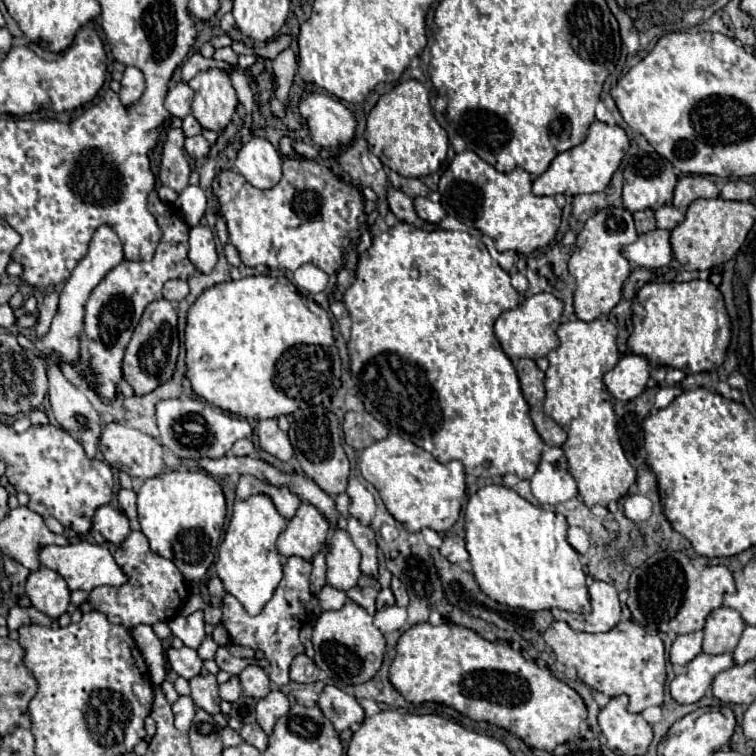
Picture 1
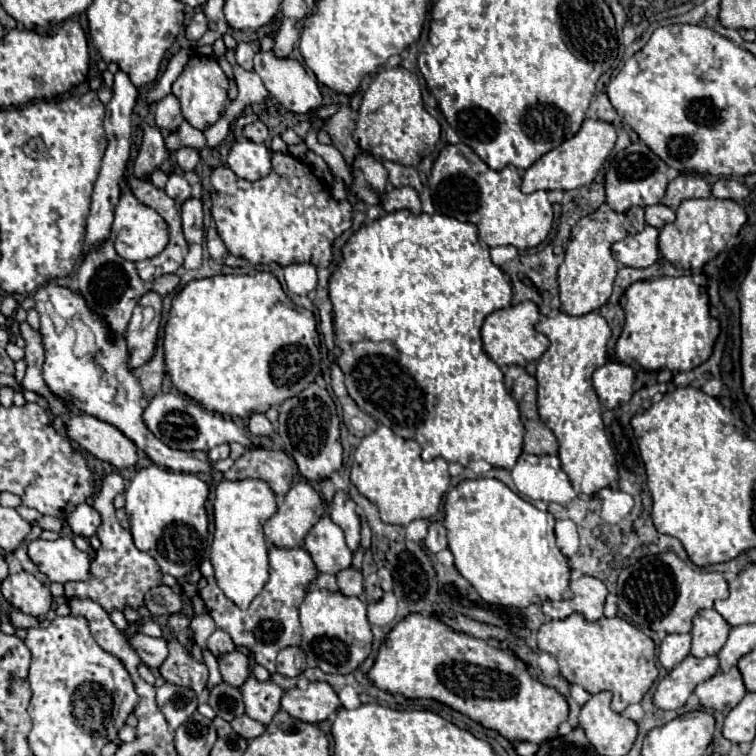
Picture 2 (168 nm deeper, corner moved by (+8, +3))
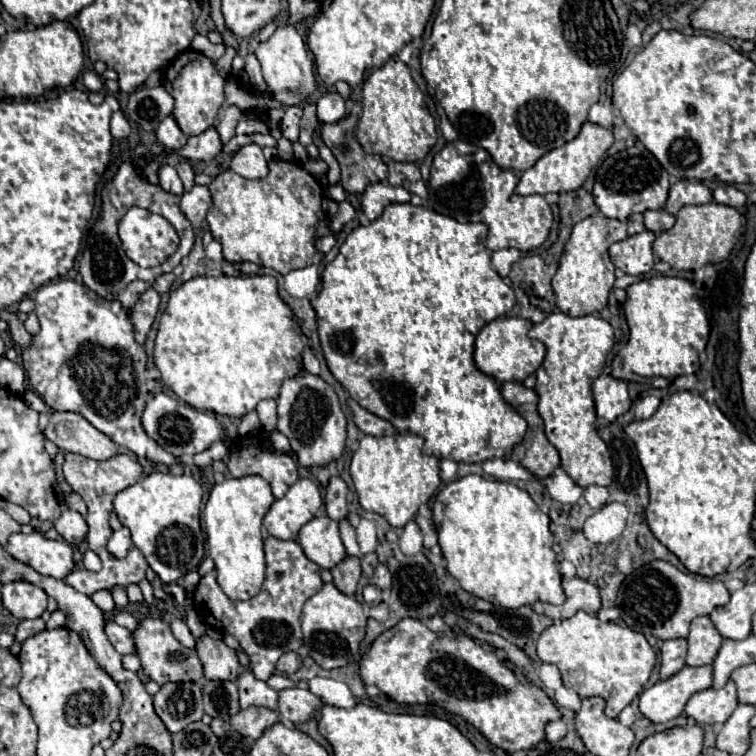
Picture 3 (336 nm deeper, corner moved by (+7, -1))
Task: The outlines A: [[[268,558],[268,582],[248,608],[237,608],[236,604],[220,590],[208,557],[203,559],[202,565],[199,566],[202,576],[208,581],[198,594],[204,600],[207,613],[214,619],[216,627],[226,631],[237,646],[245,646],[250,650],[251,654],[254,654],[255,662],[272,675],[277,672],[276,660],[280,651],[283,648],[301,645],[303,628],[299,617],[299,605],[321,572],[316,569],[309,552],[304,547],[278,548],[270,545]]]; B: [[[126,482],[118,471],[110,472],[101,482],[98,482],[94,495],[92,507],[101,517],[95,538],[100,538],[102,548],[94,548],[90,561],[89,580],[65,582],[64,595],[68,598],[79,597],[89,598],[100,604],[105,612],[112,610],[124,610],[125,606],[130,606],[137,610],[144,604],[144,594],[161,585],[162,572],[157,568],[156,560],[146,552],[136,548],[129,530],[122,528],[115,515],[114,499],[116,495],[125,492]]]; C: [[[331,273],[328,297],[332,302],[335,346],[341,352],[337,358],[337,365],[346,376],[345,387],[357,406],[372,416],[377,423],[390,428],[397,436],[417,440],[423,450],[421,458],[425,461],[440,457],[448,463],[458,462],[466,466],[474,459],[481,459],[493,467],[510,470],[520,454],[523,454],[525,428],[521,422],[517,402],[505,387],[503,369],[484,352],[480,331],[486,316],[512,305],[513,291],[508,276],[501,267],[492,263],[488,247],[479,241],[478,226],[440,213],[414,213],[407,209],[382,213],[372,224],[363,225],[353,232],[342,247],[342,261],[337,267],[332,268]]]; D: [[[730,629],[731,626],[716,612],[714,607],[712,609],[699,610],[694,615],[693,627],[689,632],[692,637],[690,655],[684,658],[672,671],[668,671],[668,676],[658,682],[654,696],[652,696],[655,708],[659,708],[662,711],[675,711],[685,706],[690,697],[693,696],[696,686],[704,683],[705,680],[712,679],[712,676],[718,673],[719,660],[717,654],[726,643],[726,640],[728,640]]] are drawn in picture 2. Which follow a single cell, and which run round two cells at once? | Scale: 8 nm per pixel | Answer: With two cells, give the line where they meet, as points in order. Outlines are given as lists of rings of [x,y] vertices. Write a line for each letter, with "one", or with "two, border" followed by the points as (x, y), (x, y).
A: one
B: one
C: one
D: two, border (690, 655), (696, 657), (716, 656)

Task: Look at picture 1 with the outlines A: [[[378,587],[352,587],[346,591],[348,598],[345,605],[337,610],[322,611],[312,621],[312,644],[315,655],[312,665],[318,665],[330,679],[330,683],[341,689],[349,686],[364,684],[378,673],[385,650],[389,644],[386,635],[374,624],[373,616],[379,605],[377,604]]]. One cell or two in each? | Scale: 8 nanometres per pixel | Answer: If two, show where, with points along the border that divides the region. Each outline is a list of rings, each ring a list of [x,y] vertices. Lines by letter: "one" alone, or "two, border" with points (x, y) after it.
A: two, border (348, 599), (359, 604), (372, 616)

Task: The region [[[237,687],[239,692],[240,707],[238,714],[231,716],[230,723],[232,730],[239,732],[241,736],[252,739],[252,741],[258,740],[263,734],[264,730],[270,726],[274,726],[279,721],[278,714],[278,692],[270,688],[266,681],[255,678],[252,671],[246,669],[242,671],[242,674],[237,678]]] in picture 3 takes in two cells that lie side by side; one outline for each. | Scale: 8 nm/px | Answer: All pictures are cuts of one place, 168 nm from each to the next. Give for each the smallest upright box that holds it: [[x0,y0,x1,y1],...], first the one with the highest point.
[[237,669,278,711],[230,707,279,742]]

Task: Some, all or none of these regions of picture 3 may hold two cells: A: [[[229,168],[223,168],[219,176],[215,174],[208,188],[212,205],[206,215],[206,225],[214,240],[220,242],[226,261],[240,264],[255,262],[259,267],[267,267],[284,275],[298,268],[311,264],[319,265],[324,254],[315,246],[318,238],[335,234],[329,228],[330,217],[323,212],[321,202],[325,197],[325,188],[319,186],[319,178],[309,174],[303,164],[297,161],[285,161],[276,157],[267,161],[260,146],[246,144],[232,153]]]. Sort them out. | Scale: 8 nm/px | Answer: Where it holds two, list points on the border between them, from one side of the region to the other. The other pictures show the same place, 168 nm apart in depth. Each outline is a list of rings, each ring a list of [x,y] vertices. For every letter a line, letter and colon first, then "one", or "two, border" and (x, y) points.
A: two, border (268, 162), (268, 172), (260, 178), (244, 177), (228, 168)

